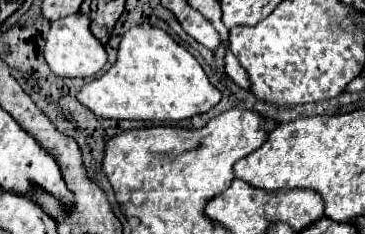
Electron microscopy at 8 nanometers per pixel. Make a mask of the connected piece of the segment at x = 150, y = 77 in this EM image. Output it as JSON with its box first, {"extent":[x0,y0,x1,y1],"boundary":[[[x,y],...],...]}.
{"extent":[76,23,220,121],"boundary":[[[144,23],[144,25],[132,27],[124,33],[124,37],[120,41],[116,63],[96,81],[84,83],[82,89],[78,91],[76,99],[84,107],[88,107],[96,117],[104,117],[104,119],[182,121],[182,119],[190,119],[194,115],[200,115],[200,113],[206,113],[208,109],[212,109],[220,101],[220,91],[208,81],[200,63],[184,47],[180,47],[166,31]]]}

